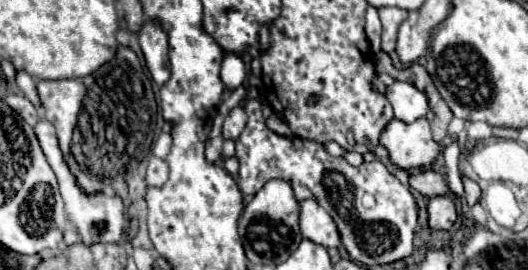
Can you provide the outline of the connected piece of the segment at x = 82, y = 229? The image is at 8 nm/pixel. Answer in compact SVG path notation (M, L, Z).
M41 119L35 125L35 133L37 139L41 143L41 149L49 161L49 165L53 167L57 181L59 181L59 191L61 197L65 201L65 211L67 211L67 219L77 227L77 233L83 241L83 245L93 245L93 243L119 243L125 231L125 205L121 201L119 195L115 193L107 193L107 191L95 191L95 193L87 193L79 181L75 181L75 175L71 173L71 169L67 169L67 161L63 161L63 151L59 149L59 139L55 133L55 127Z

